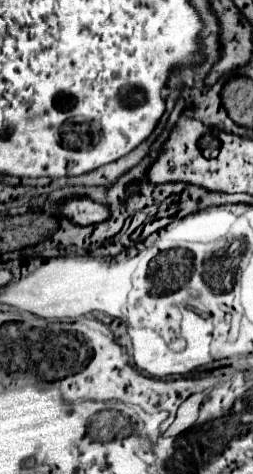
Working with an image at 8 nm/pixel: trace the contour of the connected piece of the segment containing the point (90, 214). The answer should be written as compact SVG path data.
M70 198L66 202L66 206L62 208L62 214L68 216L72 222L76 224L82 224L82 226L88 226L88 224L98 224L102 220L108 218L108 208L98 204L98 202L92 202L88 198Z

